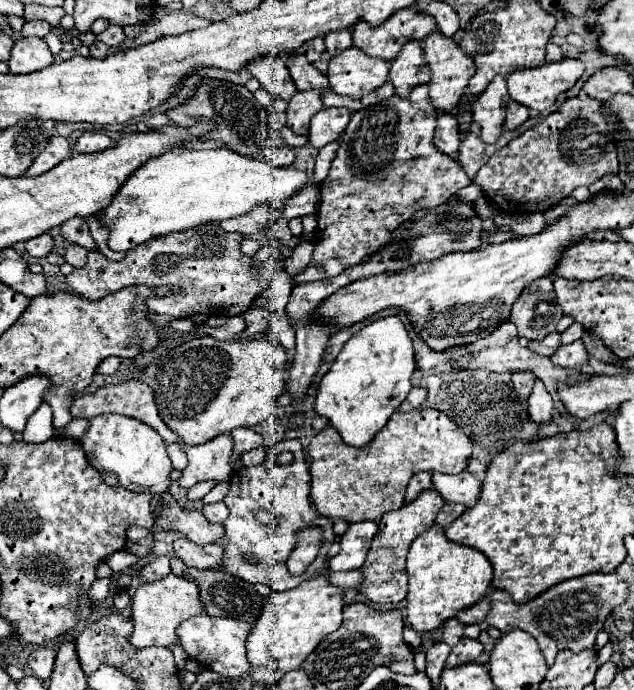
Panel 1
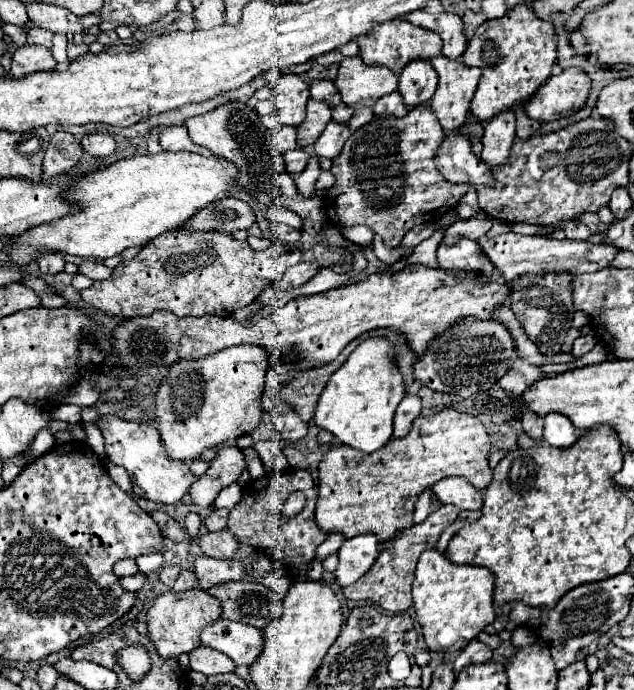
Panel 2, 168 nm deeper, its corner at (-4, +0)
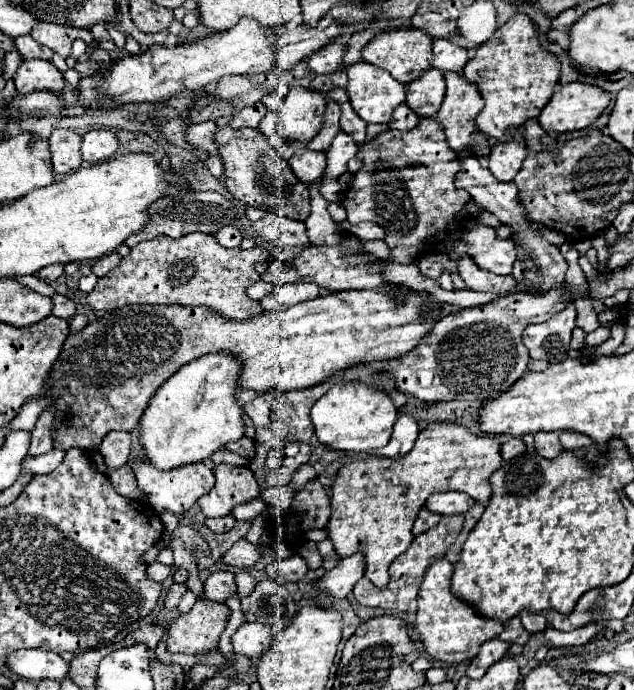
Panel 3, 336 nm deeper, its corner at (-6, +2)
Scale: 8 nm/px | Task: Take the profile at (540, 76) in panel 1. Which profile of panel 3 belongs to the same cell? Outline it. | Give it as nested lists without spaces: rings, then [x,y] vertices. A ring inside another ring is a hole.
[[[586,82],[564,84],[546,108],[540,112],[538,122],[546,132],[572,132],[590,126],[608,106],[610,94],[600,86]]]

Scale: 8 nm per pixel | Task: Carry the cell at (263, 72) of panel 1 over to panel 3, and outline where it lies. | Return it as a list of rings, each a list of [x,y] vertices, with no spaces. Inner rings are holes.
[[[292,86],[284,104],[278,110],[280,122],[278,134],[286,140],[306,142],[318,128],[322,126],[322,108],[326,106],[326,98],[310,88]]]

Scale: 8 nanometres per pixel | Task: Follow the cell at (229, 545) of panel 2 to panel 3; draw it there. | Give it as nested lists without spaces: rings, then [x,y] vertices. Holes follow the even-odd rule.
[[[242,538],[222,556],[222,562],[228,566],[234,566],[234,568],[248,568],[248,566],[256,564],[260,558],[262,558],[260,548]]]

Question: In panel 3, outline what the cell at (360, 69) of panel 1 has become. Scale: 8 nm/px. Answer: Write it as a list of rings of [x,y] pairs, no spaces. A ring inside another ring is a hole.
[[[366,62],[346,66],[348,98],[354,112],[366,122],[388,122],[390,112],[404,102],[406,88],[382,68]]]

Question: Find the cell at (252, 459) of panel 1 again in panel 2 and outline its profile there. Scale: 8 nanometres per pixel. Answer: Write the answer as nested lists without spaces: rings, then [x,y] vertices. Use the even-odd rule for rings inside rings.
[[[244,448],[242,452],[246,456],[246,464],[248,464],[250,478],[260,478],[264,474],[264,464],[260,462],[260,456],[256,454],[256,450],[254,448]]]

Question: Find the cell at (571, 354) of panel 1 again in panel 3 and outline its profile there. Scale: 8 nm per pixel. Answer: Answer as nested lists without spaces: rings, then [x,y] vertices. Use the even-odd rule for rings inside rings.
[[[600,326],[598,330],[594,330],[594,332],[590,332],[586,336],[586,346],[598,346],[598,344],[606,342],[608,338],[610,338],[610,328],[608,326]]]

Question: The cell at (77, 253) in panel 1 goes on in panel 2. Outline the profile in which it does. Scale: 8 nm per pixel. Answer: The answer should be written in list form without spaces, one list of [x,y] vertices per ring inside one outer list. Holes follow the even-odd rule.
[[[86,260],[80,264],[80,274],[92,278],[92,280],[106,280],[114,270],[104,266],[100,260]]]

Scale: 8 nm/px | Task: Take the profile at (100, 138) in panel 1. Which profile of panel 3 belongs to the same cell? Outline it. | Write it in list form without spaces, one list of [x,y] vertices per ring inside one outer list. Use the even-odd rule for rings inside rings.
[[[90,130],[82,136],[82,160],[90,164],[98,164],[114,156],[118,150],[118,138],[110,130]]]

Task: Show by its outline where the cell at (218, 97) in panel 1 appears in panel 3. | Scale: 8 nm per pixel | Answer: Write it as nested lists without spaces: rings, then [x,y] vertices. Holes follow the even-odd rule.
[[[220,126],[216,128],[214,142],[218,150],[228,146],[228,166],[224,166],[224,186],[236,200],[254,208],[266,208],[286,218],[296,218],[300,222],[308,218],[310,202],[308,202],[306,184],[302,184],[294,176],[294,172],[290,170],[290,164],[276,154],[276,150],[268,144],[268,138],[258,128],[234,130],[230,126]]]

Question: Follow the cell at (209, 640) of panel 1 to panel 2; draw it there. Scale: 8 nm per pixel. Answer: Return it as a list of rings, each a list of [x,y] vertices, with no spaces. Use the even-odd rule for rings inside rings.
[[[220,618],[212,626],[202,630],[202,646],[224,652],[234,660],[236,666],[250,666],[264,650],[262,632],[244,622],[232,622]]]

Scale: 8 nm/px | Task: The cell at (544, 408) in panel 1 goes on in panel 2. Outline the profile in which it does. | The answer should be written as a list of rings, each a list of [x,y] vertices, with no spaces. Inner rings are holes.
[[[548,414],[544,416],[544,442],[550,446],[572,446],[578,438],[578,430],[574,424],[564,418],[562,414]]]

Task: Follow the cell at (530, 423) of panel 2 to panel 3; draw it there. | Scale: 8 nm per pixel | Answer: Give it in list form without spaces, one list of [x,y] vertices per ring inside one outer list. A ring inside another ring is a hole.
[[[536,432],[534,446],[536,446],[536,452],[544,458],[554,458],[554,456],[558,456],[558,452],[562,452],[558,434],[552,434],[552,432]]]

